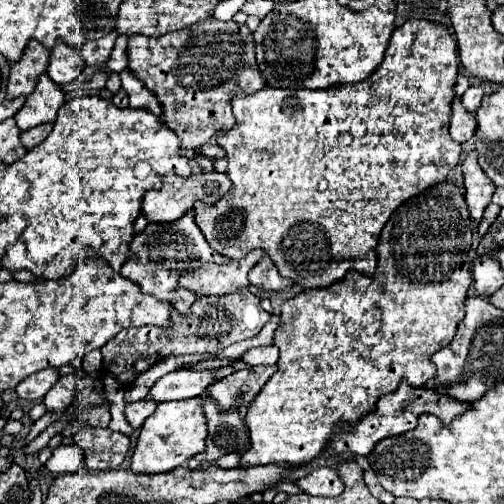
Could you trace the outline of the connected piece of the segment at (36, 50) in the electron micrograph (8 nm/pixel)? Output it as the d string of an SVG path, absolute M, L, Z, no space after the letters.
M36 40L28 42L22 58L12 64L6 98L12 100L20 94L28 96L34 90L36 78L40 74L44 74L46 66L48 66L48 54L50 54L50 50L44 48L40 42L36 42Z

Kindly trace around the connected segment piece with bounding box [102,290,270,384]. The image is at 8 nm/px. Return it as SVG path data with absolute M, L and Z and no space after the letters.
M250 290L232 292L224 298L216 296L198 296L192 308L186 314L172 312L172 326L158 328L158 326L144 326L122 330L102 348L104 354L104 374L116 374L122 384L128 384L128 366L134 372L144 372L154 366L160 358L166 356L180 356L180 354L220 354L226 346L252 338L260 332L260 328L270 320L270 314L260 308L260 298Z

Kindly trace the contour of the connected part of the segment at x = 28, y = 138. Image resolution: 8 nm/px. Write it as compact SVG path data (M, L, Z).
M40 124L40 126L36 126L36 128L30 128L30 130L22 132L22 134L20 134L22 146L24 146L26 150L32 150L34 146L38 146L40 142L46 140L46 136L50 134L50 130L52 130L52 124Z

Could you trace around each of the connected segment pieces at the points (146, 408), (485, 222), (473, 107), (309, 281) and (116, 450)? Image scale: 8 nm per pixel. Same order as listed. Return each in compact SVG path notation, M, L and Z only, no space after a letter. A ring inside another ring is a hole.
M138 400L138 402L132 402L130 406L126 406L124 414L132 428L140 428L154 410L156 410L156 404L152 400Z
M488 204L488 206L486 206L484 216L482 216L480 224L478 224L478 234L480 234L480 236L484 236L484 230L488 230L488 226L496 220L498 212L500 212L500 206L498 206L498 204Z
M472 84L466 92L464 92L464 96L462 96L462 106L474 116L476 114L476 110L480 108L480 102L482 102L482 96L484 96L484 90L482 90L482 86L476 86L476 84Z
M406 20L400 28L396 28L394 32L392 32L392 38L390 38L390 44L388 44L388 48L386 48L386 54L384 54L384 60L382 60L382 64L366 78L366 80L362 80L362 82L358 82L358 84L342 84L342 86L330 86L330 88L326 88L326 90L306 90L306 88L300 88L300 90L292 90L292 92L288 92L286 88L272 88L272 86L264 86L262 90L258 90L258 92L254 92L254 94L236 94L234 98L232 98L232 108L234 108L234 116L236 116L236 124L234 124L234 128L232 130L228 130L224 136L218 136L216 138L216 142L228 152L228 176L230 176L230 180L232 180L232 188L230 188L230 192L226 194L226 196L222 196L218 202L214 202L214 204L204 204L204 202L196 202L196 206L194 206L194 218L196 218L196 224L200 226L200 230L202 230L202 234L206 236L206 240L210 242L210 246L216 250L216 252L220 252L222 256L228 256L228 258L244 258L248 252L252 252L254 248L264 248L266 252L268 252L268 256L274 260L274 264L278 266L278 270L280 270L280 274L282 276L286 276L286 278L292 278L298 286L302 286L302 288L316 288L316 286L330 286L332 282L338 282L340 278L344 278L344 274L348 272L348 270L358 270L358 272L362 272L362 274L372 274L374 272L374 268L376 268L376 252L374 252L374 248L376 248L376 242L378 242L378 236L380 236L380 230L384 228L384 224L388 222L388 218L392 216L392 212L400 206L400 204L404 204L408 198L414 198L416 194L420 194L420 192L424 192L426 188L430 188L430 186L434 186L438 183L444 182L446 180L446 176L450 174L450 170L458 164L458 156L460 156L460 144L458 142L454 142L452 138L450 138L450 134L448 134L448 126L450 126L450 116L452 116L452 102L454 102L454 86L456 86L456 76L458 76L458 44L456 44L456 40L454 40L454 36L448 32L448 28L446 26L442 26L442 24L438 24L438 22L430 22L430 20Z
M86 426L74 436L74 442L84 454L88 472L116 470L130 450L130 436L110 428Z

